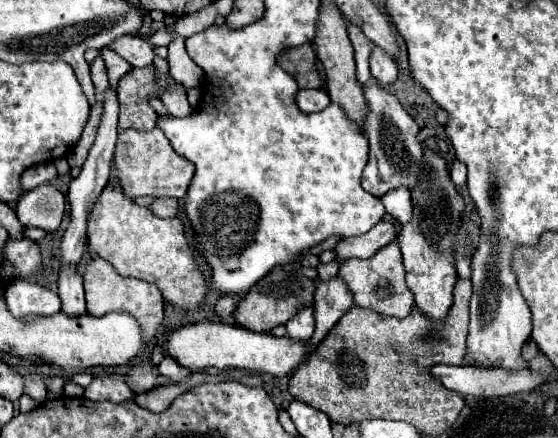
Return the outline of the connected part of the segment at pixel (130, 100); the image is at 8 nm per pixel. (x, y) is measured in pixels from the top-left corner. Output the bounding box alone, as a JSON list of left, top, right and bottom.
[118,65,170,131]

